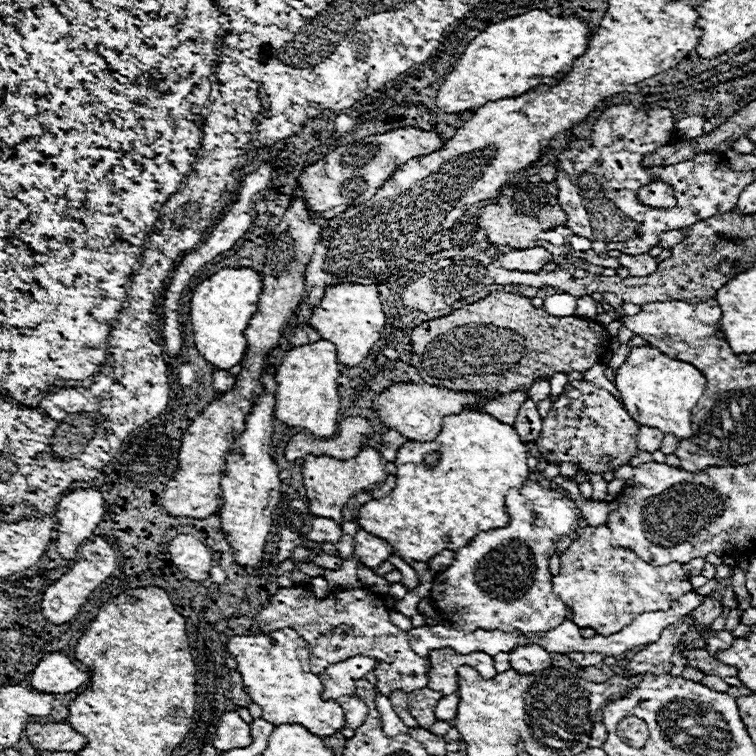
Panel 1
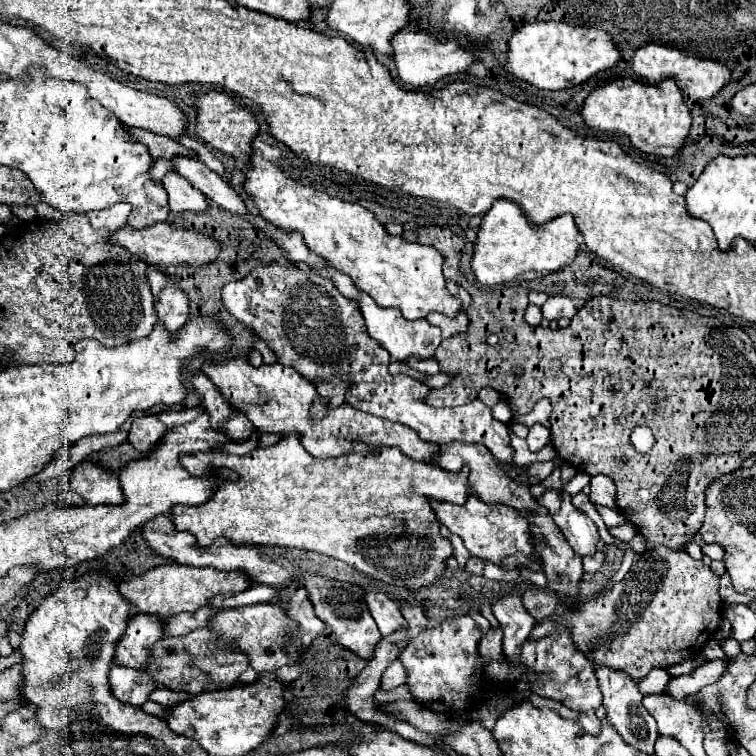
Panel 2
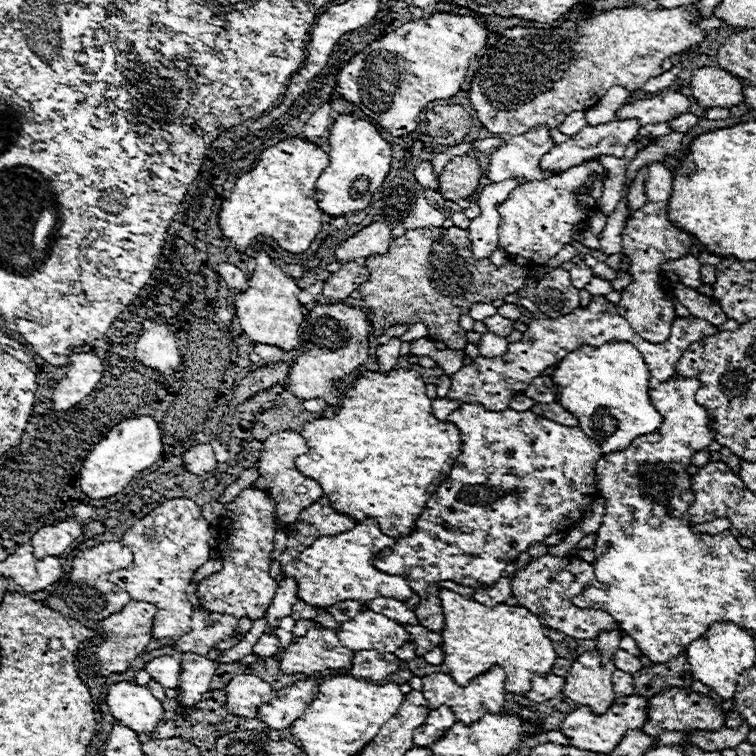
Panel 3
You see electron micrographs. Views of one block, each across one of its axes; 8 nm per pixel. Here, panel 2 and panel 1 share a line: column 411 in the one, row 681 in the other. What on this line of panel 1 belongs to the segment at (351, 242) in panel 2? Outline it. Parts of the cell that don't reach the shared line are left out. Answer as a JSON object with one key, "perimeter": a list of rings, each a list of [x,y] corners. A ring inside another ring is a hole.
{"perimeter":[[[278,630],[258,636],[230,636],[226,640],[226,652],[238,662],[242,674],[244,692],[254,704],[262,708],[266,722],[278,724],[302,724],[316,736],[332,736],[346,726],[344,710],[334,700],[320,700],[320,678],[310,672],[308,644],[294,630]]]}

